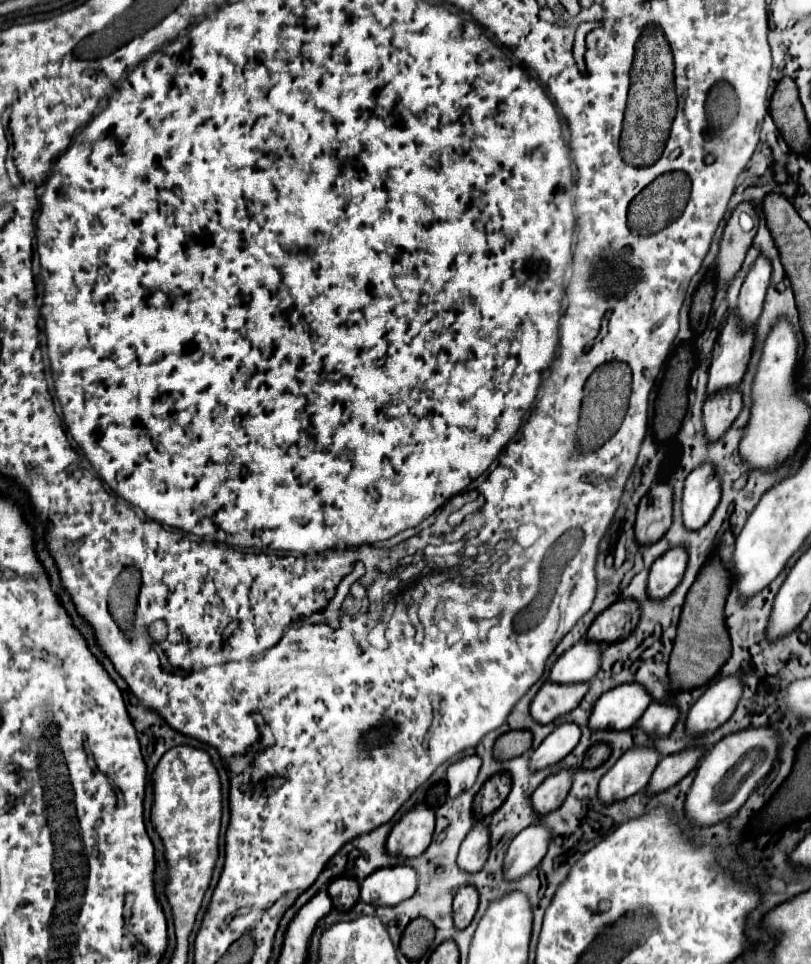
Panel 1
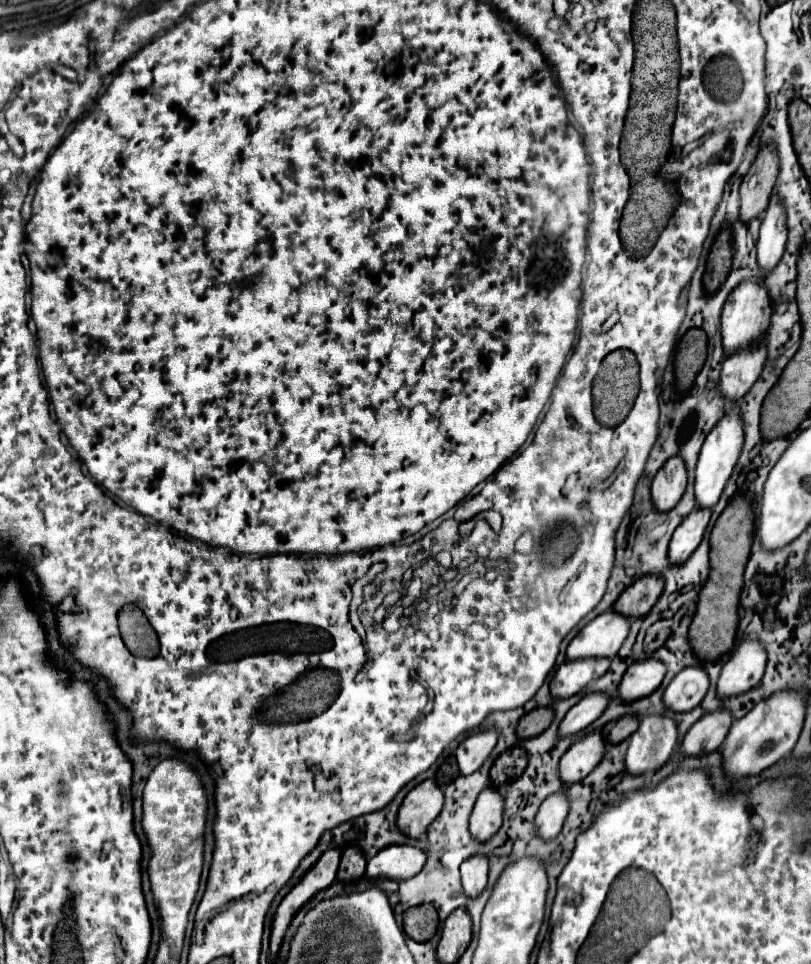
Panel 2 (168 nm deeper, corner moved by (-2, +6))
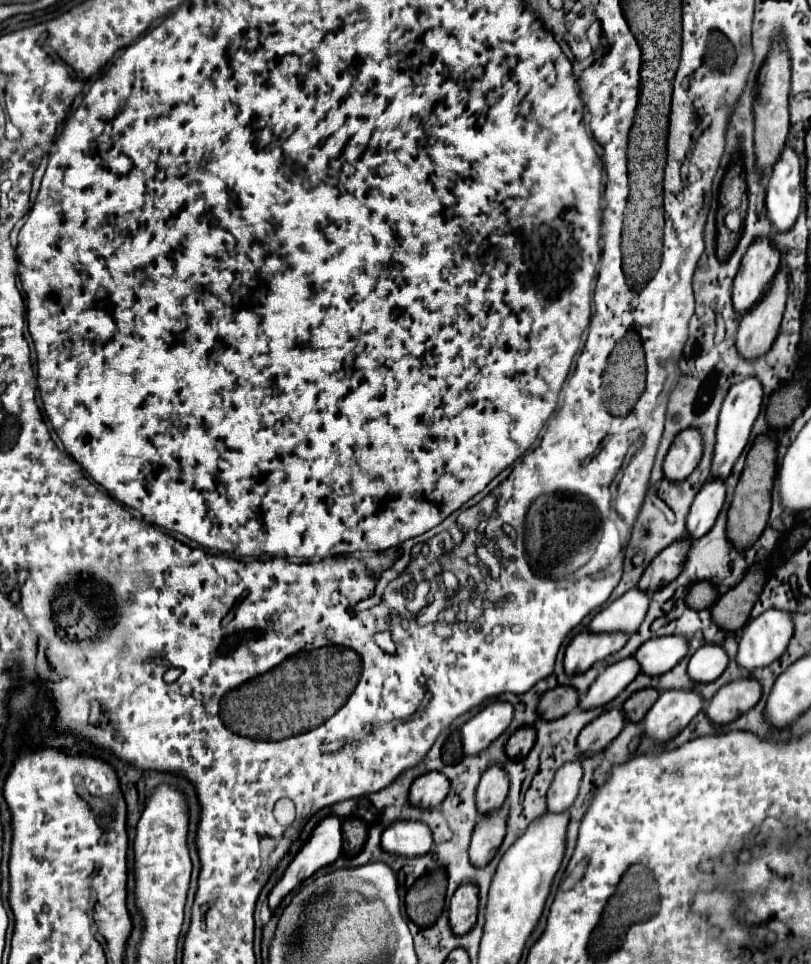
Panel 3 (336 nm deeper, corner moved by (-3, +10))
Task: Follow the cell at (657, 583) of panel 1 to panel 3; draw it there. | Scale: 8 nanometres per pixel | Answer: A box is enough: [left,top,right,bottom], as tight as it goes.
[687,480,725,540]

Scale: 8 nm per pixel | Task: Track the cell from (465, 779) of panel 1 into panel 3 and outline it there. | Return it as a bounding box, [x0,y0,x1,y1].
[461,702,513,754]

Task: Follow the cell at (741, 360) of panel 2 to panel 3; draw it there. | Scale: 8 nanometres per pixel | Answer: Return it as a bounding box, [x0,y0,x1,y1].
[737,266,789,360]

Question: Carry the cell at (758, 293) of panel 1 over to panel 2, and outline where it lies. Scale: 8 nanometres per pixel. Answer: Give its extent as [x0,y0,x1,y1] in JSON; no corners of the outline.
[756,196,786,272]

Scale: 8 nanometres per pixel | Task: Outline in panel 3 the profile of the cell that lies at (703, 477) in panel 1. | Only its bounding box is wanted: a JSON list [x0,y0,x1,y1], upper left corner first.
[711,376,763,478]

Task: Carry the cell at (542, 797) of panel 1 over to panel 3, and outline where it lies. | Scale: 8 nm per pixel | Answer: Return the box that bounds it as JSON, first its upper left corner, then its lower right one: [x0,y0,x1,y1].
[577,708,625,756]

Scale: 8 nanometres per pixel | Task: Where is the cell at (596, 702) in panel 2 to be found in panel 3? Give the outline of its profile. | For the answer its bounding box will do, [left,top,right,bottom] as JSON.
[579,656,641,710]

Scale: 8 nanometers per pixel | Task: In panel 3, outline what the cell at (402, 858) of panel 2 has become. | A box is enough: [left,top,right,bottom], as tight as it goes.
[383,820,433,856]

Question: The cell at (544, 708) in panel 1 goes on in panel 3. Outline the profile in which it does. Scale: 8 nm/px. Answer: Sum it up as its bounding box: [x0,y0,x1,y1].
[565,630,629,674]

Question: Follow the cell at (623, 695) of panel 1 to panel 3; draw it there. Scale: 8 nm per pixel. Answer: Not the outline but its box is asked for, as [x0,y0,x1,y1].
[635,636,689,676]

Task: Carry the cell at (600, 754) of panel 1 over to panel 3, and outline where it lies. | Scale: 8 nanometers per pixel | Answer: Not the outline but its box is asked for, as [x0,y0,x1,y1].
[623,688,659,722]

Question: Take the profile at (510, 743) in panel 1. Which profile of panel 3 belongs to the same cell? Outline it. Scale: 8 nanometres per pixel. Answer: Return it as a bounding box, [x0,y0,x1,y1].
[539,686,579,720]

